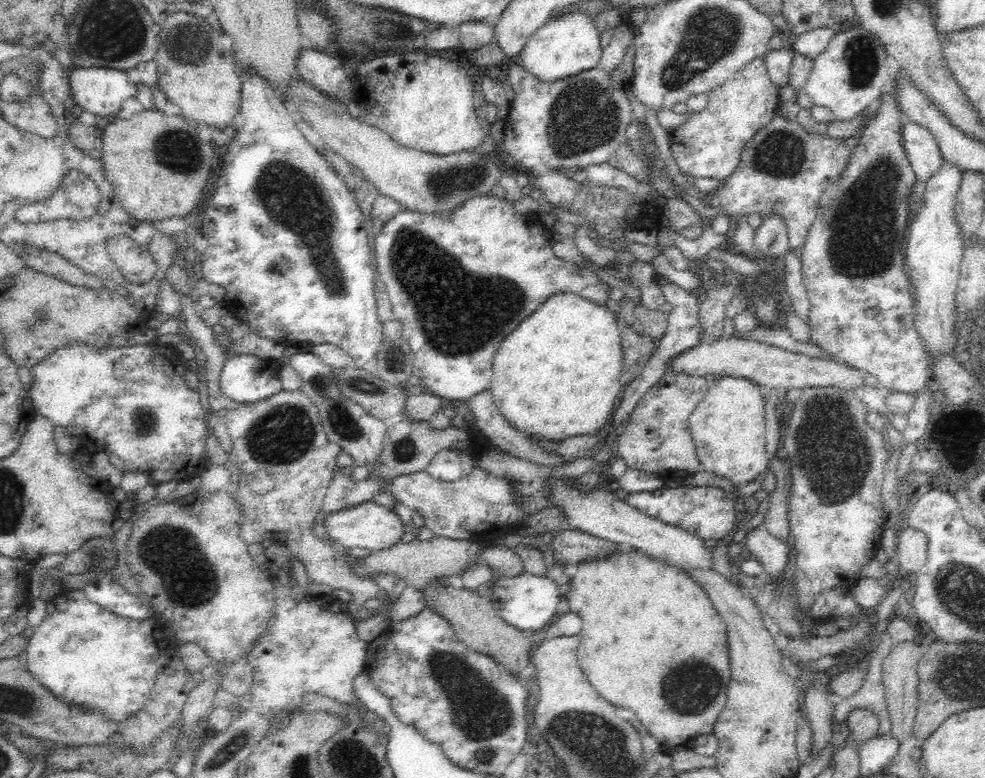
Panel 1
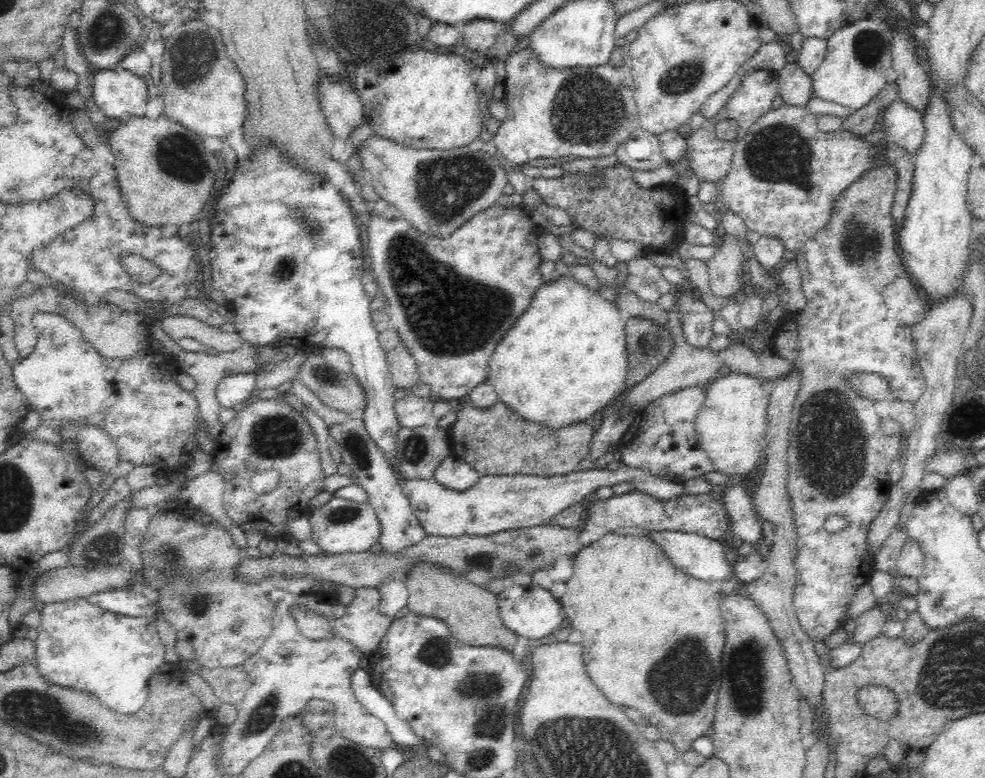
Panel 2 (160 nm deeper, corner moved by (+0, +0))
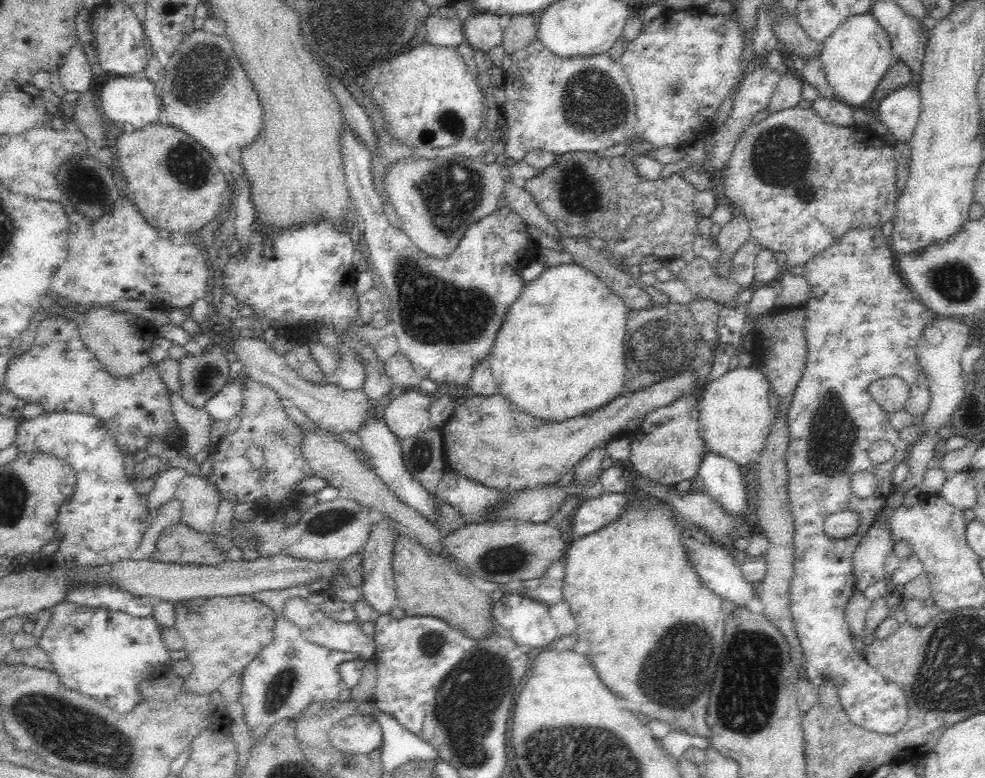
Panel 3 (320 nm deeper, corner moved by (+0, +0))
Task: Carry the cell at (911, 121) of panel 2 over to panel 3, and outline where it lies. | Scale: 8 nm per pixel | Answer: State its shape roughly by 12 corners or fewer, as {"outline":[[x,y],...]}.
{"outline":[[910,82],[878,106],[879,122],[909,142],[921,115],[921,96]]}

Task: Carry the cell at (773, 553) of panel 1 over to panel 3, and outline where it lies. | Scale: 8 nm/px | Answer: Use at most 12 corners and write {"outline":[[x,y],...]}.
{"outline":[[707,450],[698,486],[730,514],[752,514],[744,471]]}

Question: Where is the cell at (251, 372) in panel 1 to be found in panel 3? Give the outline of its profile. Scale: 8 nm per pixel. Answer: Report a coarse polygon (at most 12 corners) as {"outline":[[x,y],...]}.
{"outline":[[230,379],[204,408],[212,423],[228,424],[243,406],[243,380]]}

